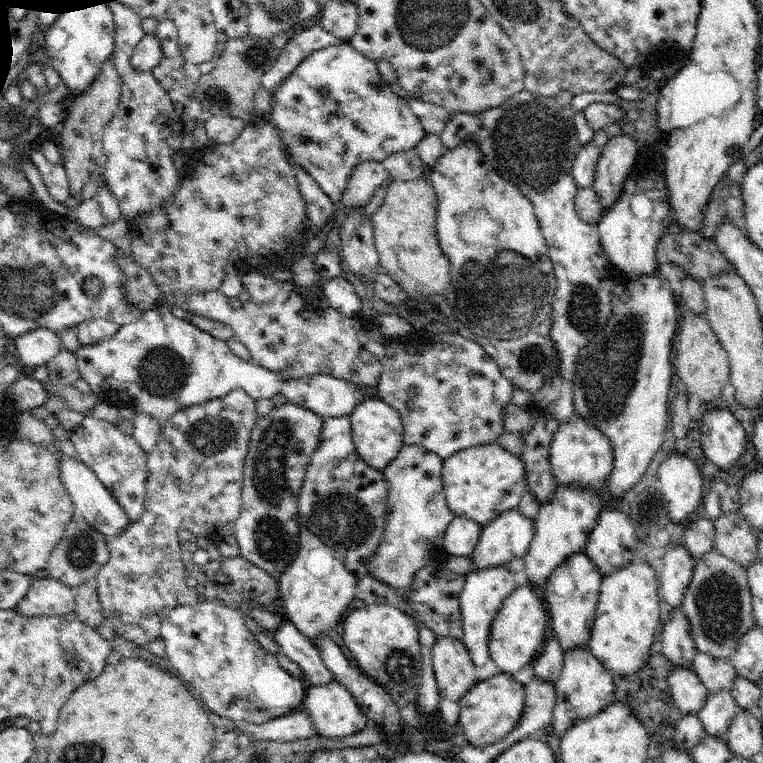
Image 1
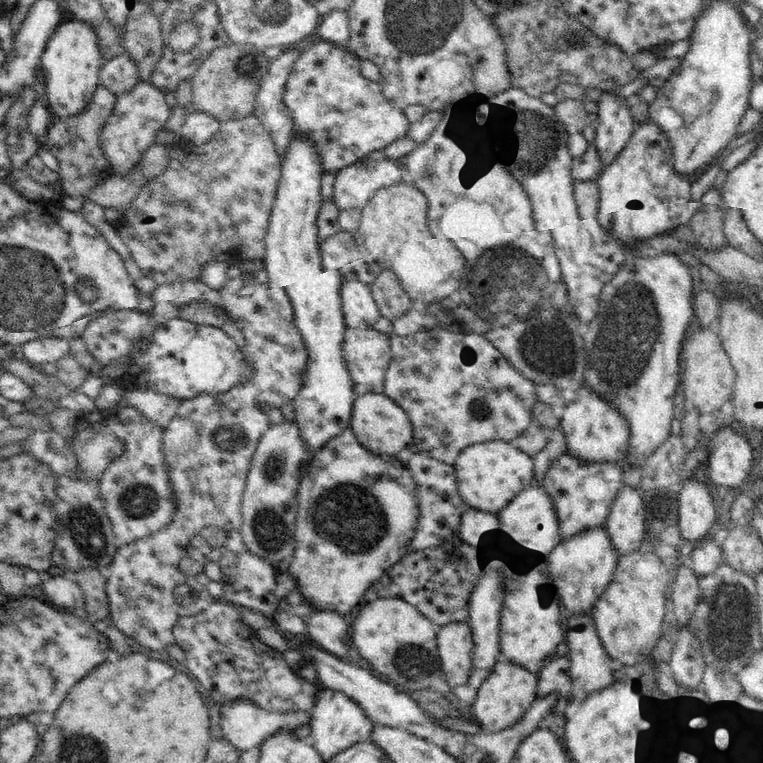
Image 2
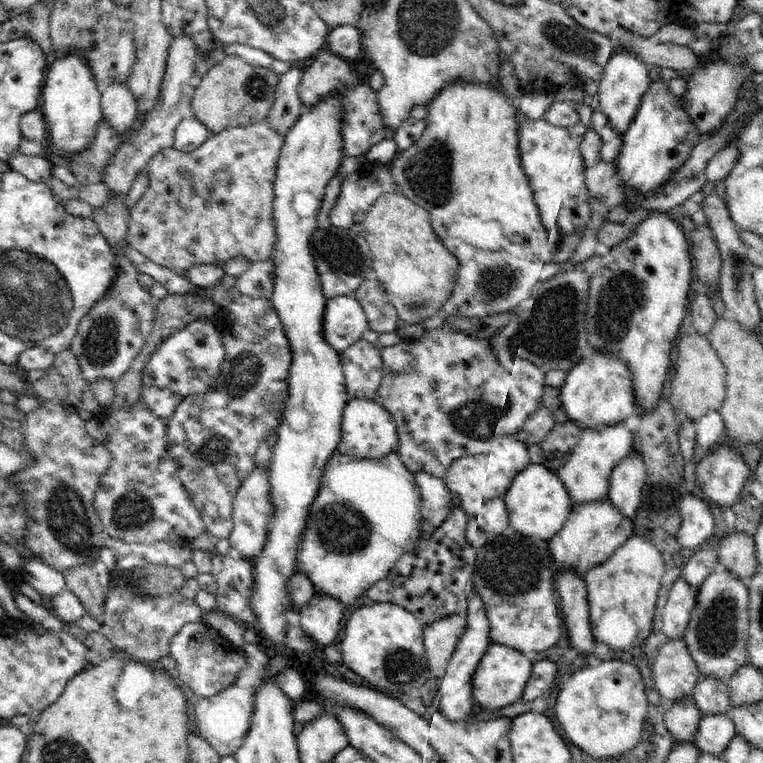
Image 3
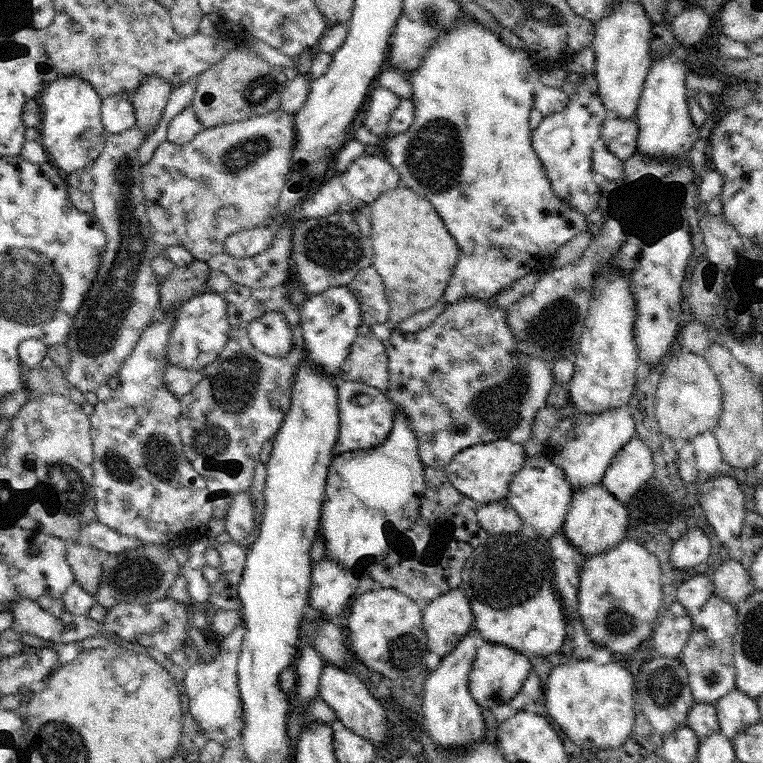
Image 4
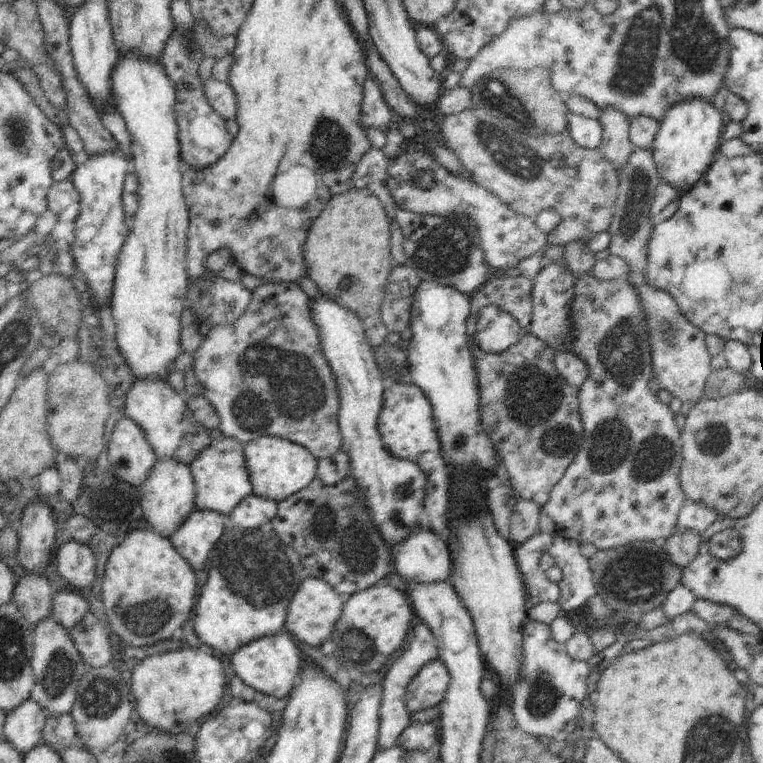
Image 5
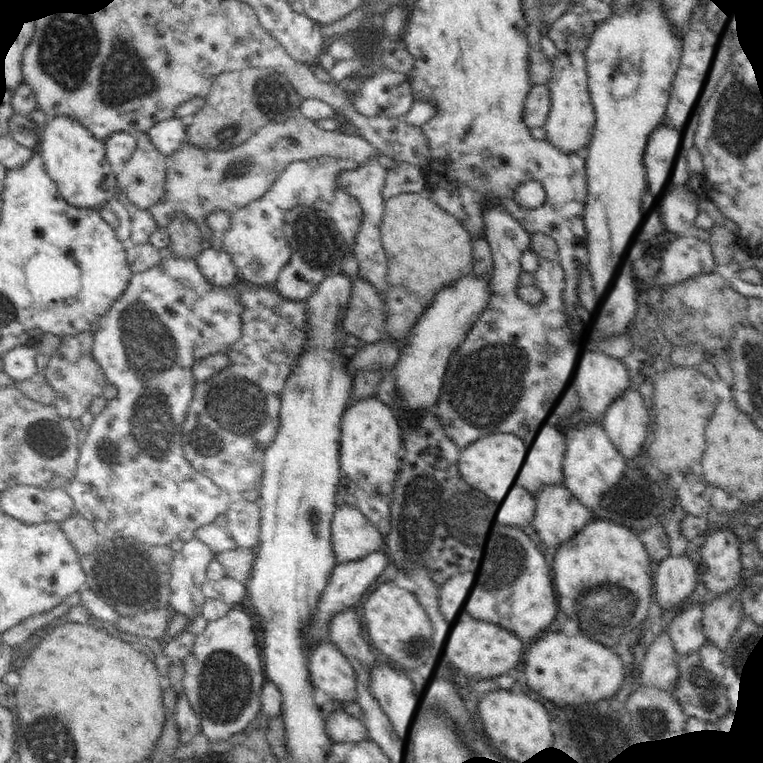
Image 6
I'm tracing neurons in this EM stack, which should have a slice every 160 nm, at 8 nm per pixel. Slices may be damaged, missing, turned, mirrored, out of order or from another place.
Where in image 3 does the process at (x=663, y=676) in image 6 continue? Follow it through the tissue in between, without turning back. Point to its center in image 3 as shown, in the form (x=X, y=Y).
(x=681, y=602)

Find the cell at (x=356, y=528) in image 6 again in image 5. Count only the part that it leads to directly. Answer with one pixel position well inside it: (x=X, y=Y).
(x=422, y=559)

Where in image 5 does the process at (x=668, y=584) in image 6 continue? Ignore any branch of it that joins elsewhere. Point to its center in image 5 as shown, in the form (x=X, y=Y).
(x=74, y=564)

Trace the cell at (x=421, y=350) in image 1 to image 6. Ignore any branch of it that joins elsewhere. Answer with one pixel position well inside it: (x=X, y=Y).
(x=522, y=368)

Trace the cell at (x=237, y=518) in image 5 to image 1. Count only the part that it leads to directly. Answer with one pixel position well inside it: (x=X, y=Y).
(x=462, y=536)

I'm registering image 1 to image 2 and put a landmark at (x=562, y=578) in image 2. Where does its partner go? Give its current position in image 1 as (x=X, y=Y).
(x=555, y=579)

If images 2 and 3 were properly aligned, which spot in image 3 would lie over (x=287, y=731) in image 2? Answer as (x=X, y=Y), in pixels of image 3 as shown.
(x=278, y=741)

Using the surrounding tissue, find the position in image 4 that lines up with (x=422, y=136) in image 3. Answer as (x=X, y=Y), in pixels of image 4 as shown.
(x=424, y=127)

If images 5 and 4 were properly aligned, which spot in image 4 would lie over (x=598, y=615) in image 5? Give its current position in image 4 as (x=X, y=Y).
(x=164, y=615)

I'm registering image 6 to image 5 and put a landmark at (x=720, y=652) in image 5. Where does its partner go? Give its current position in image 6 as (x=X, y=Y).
(x=46, y=654)

